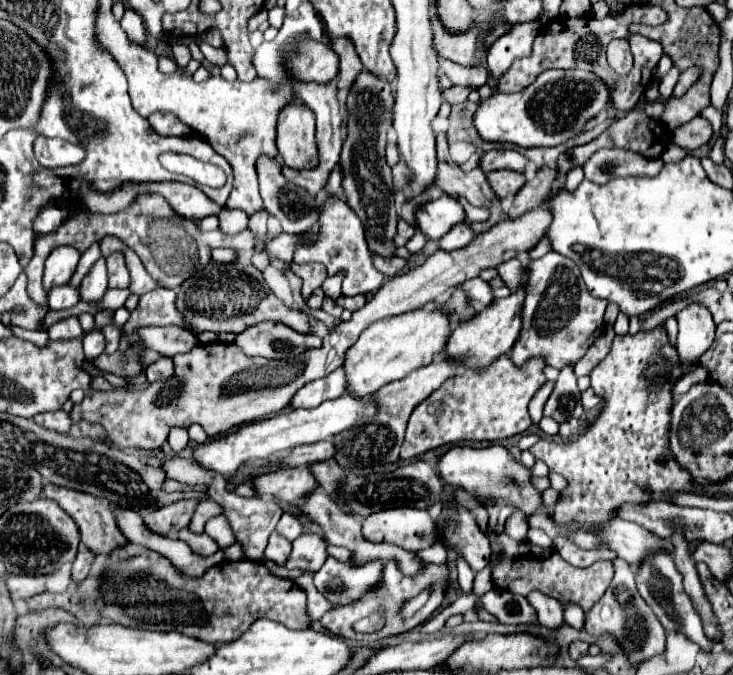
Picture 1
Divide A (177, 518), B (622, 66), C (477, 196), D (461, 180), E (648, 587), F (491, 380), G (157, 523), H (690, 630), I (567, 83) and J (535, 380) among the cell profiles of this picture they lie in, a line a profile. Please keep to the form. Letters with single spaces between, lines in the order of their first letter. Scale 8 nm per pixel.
A G
B
C D
E H
F J
I

